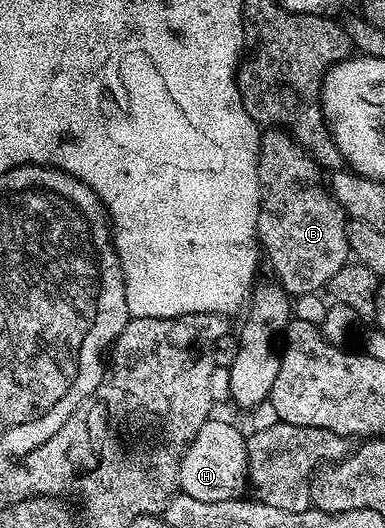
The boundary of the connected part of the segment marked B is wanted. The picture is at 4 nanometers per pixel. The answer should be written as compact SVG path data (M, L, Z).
M267 129L262 132L259 141L259 230L257 232L258 242L261 244L262 250L265 252L265 259L271 262L271 267L275 270L274 278L277 280L280 287L287 292L288 296L296 297L295 295L311 295L314 291L323 291L328 286L330 279L335 273L349 262L351 255L351 246L347 240L347 225L349 216L343 211L343 207L337 202L335 196L330 190L318 187L319 174L321 168L314 159L308 155L306 149L300 145L296 139L292 139L286 131L282 129Z

